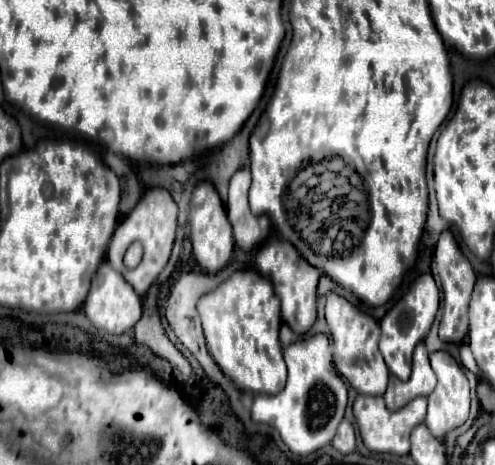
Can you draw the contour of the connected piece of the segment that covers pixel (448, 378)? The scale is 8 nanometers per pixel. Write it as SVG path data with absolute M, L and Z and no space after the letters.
M444 350L432 352L430 354L430 364L434 374L438 376L438 386L434 388L434 392L428 396L428 414L426 414L426 426L430 428L430 432L438 438L444 440L444 436L462 426L468 418L470 412L470 386L468 386L468 378L462 372L462 368L458 366L458 362Z

